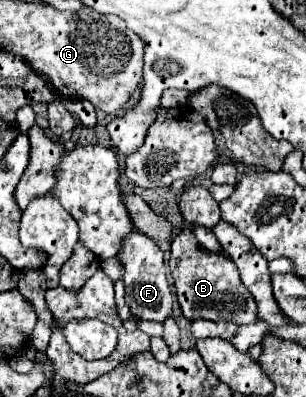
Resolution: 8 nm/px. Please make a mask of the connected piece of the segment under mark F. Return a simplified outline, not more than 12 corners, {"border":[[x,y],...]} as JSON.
{"border":[[141,232],[125,238],[127,304],[141,320],[173,316],[163,252]]}

